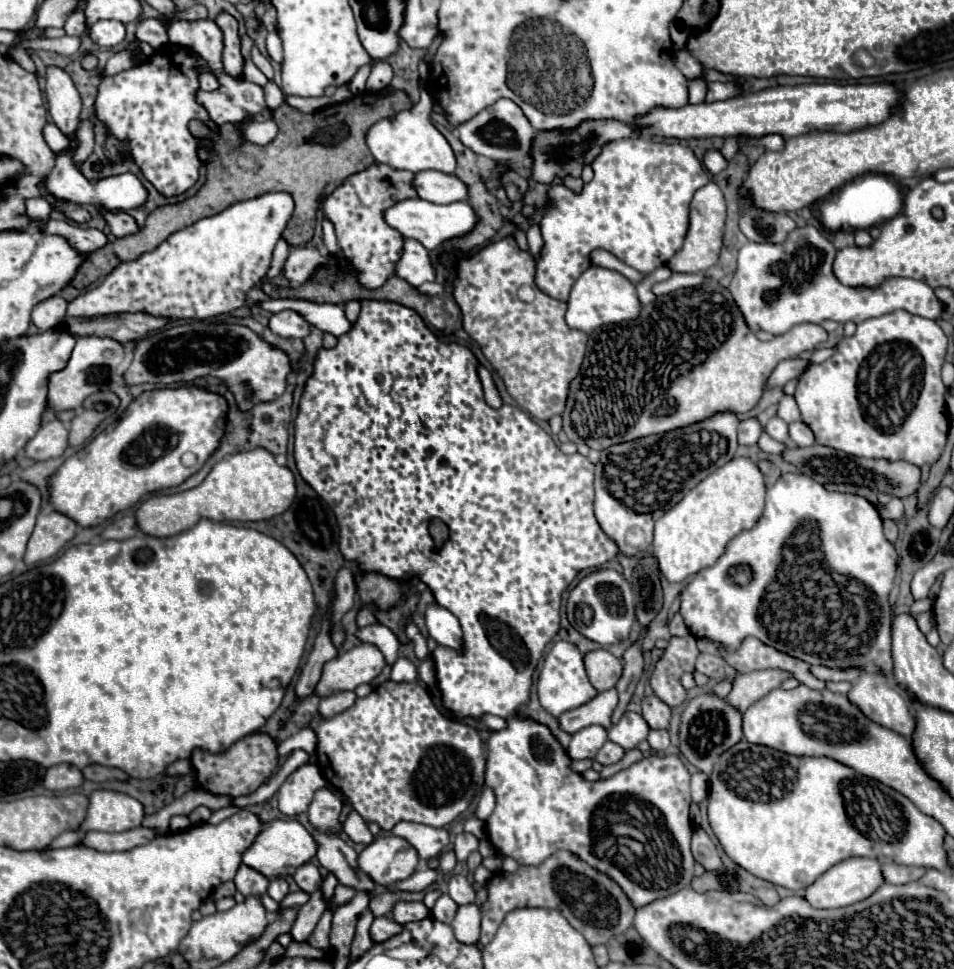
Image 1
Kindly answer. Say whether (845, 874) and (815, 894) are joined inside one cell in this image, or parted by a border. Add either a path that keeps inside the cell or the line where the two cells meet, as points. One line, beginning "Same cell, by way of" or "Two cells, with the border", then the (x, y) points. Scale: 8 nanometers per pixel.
Same cell, by way of (838, 890)

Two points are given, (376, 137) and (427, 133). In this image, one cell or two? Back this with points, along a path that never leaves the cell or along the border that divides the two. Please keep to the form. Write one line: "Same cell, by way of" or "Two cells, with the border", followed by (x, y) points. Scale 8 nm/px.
Same cell, by way of (425, 134)

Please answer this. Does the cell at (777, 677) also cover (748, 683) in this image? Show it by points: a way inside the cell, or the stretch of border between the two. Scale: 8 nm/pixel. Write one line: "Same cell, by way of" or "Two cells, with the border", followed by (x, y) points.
Same cell, by way of (762, 678)

